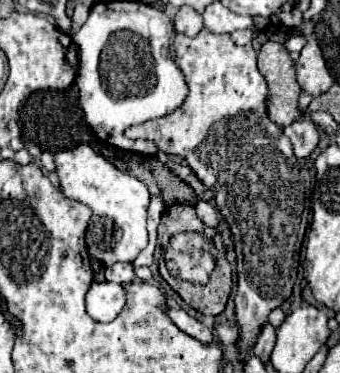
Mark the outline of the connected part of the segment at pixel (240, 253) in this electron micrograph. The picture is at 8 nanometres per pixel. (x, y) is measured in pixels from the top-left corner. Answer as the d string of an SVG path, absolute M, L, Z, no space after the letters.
M202 29L196 37L176 35L174 49L176 65L184 73L188 85L188 97L184 99L182 107L178 107L178 111L172 111L162 119L150 119L142 125L134 125L126 131L126 137L148 139L156 143L160 151L184 157L194 175L214 193L216 207L230 225L236 249L238 293L234 301L240 325L238 345L244 353L250 353L252 343L256 341L262 325L268 321L268 313L280 307L284 299L288 299L292 293L300 247L308 227L312 177L308 169L302 167L300 161L294 157L290 139L286 139L282 129L268 119L268 87L262 73L256 67L256 51L252 49L252 45L240 47L230 39L228 33L218 35L210 33L208 29Z

